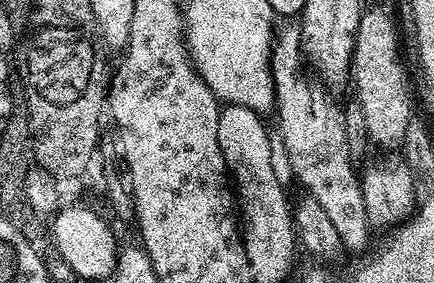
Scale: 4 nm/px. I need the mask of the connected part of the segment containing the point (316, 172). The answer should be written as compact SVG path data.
M297 25L286 26L277 31L273 39L271 72L275 84L276 115L278 114L278 130L284 138L290 163L297 181L307 186L307 193L321 203L322 210L329 215L334 230L342 240L347 253L363 253L368 244L370 225L366 214L365 203L362 199L359 173L353 166L349 154L347 135L345 133L344 113L341 107L332 100L329 89L315 77L307 79L303 59L303 44L300 41L300 29Z

